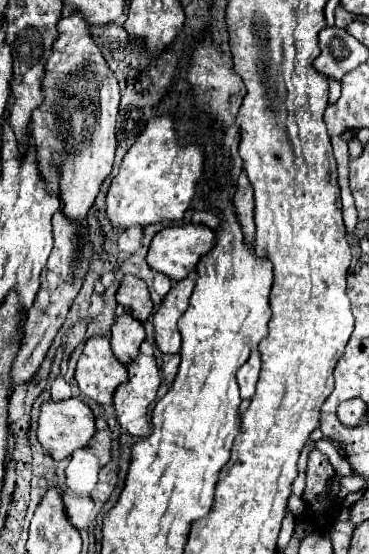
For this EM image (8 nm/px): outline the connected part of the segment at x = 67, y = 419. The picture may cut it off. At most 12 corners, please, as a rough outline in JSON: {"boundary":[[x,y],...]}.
{"boundary":[[78,397],[44,401],[38,441],[62,461],[94,437],[94,413]]}

